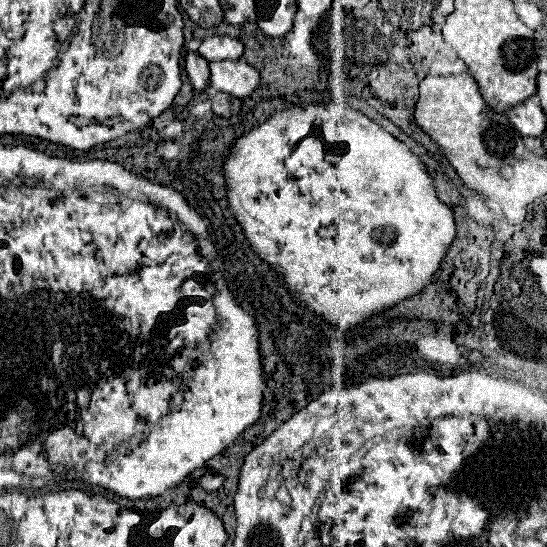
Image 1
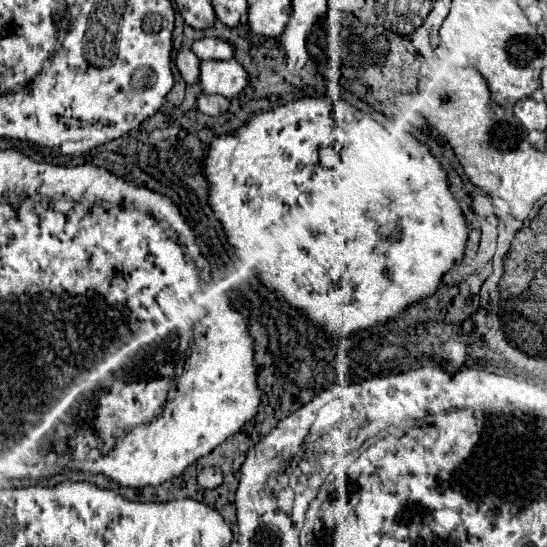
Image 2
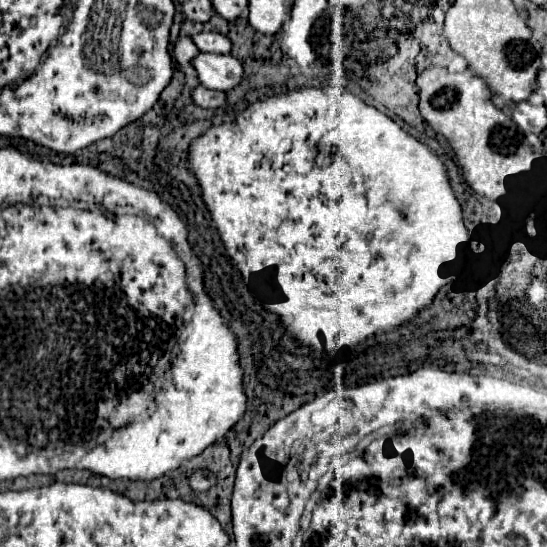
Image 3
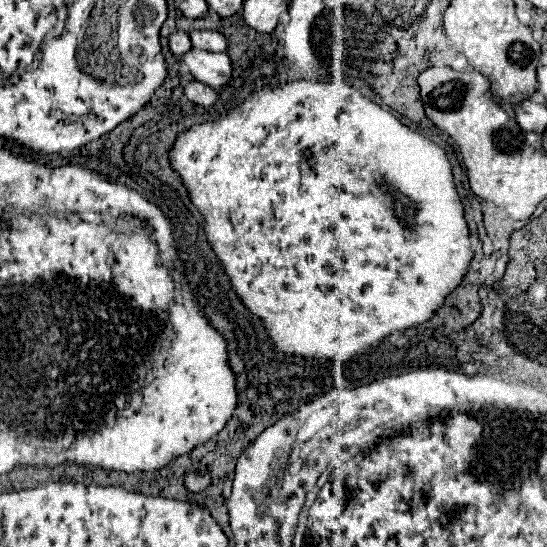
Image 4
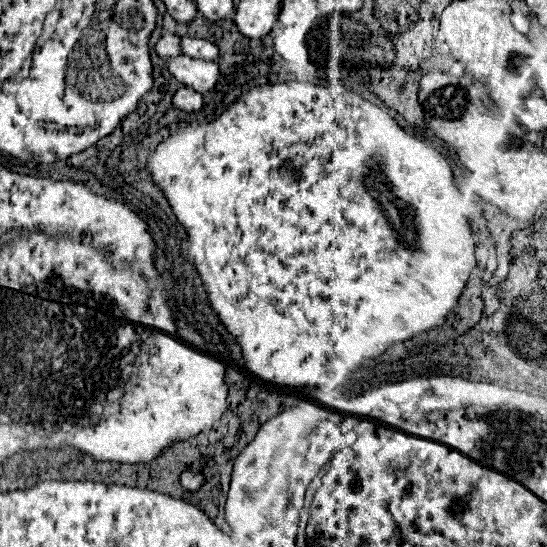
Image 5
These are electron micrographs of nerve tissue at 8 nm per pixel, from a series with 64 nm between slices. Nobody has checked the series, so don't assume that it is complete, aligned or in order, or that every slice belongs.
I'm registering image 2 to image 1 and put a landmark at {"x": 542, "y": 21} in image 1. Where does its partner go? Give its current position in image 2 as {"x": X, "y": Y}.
{"x": 545, "y": 18}

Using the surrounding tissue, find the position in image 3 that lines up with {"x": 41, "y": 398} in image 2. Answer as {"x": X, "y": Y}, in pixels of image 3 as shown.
{"x": 44, "y": 394}

